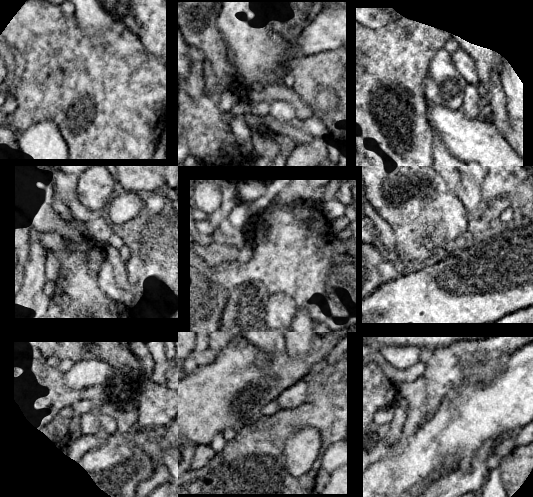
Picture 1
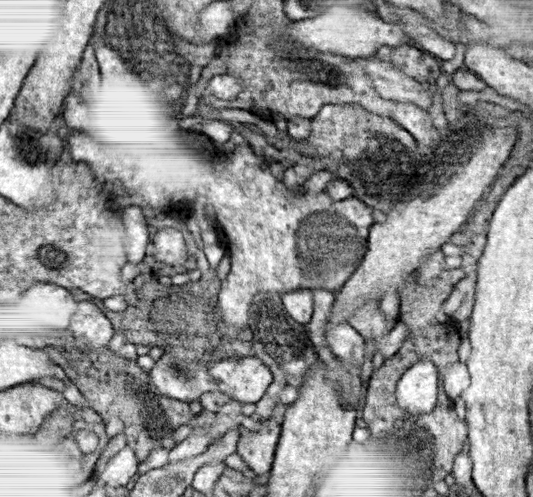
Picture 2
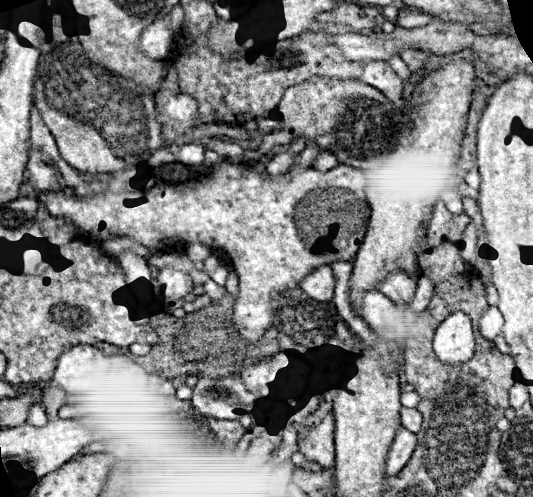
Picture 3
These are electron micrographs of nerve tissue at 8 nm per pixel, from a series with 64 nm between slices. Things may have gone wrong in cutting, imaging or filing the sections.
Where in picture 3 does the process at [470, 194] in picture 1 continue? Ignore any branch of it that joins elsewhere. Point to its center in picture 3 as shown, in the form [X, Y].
[382, 76]

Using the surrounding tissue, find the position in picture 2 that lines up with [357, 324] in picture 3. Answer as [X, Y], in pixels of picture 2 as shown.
[326, 353]

